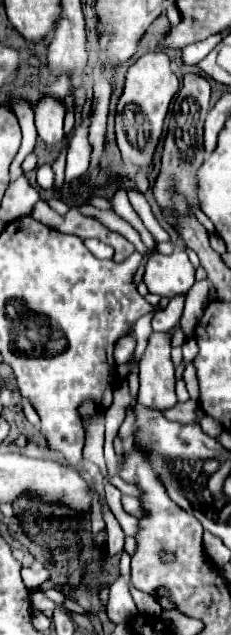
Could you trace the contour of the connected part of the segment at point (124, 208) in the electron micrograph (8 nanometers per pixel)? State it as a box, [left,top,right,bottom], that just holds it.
[111,189,156,251]

